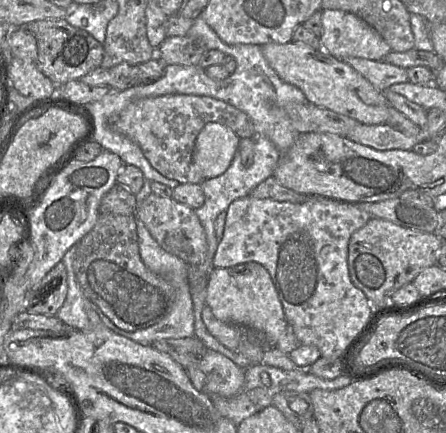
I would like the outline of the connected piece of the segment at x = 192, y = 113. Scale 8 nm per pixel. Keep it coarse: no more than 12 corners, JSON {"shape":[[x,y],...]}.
{"shape":[[187,94],[137,99],[108,127],[137,143],[179,183],[201,184],[194,163],[209,122],[255,136],[243,111]]}

